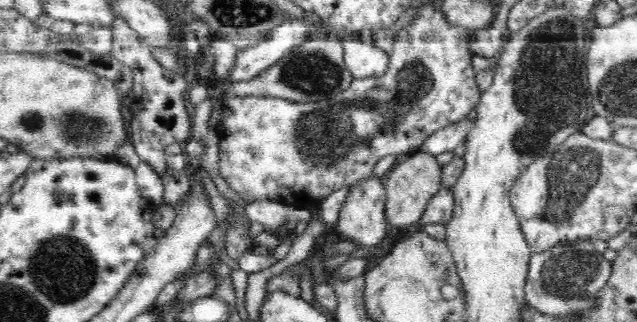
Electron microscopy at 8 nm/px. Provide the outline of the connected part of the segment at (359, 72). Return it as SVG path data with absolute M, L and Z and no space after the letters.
M342 39L343 59L347 70L357 79L375 77L383 73L389 65L390 54L378 47L374 42L361 39Z

